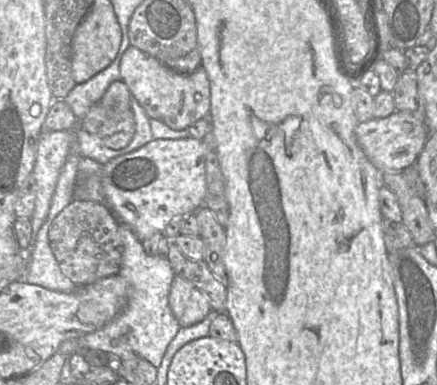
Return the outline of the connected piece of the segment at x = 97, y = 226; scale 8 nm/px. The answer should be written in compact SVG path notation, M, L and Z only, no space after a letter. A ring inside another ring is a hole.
M74 199L51 222L48 239L62 273L76 285L119 273L124 250L120 230L112 212L100 203Z

